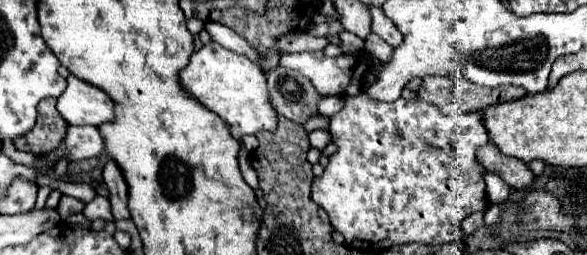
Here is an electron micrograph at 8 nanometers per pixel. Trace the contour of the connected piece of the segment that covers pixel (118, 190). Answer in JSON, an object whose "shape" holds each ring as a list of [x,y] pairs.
{"shape":[[[108,159],[106,165],[104,165],[104,183],[110,191],[110,203],[112,203],[112,215],[114,219],[126,219],[130,217],[130,211],[128,211],[128,185],[124,181],[124,175],[118,167],[116,161]]]}

